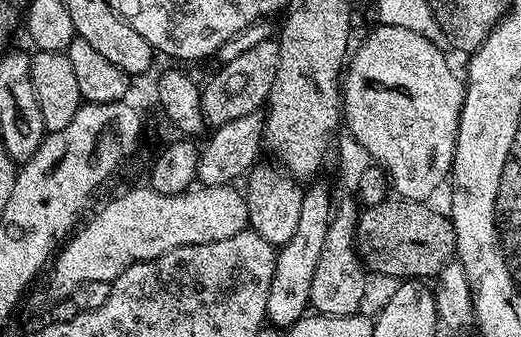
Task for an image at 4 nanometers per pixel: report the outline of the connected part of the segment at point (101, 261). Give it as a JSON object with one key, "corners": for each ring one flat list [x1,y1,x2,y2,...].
{"corners":[[233,183,202,184,179,195,159,195,159,191,142,187,111,198,68,238,68,244,52,260,48,270,50,298,72,298,75,287,91,281,112,283,127,267,167,255,167,251,184,245,219,243,219,239,239,235,249,228,249,208,245,193,237,187]]}

